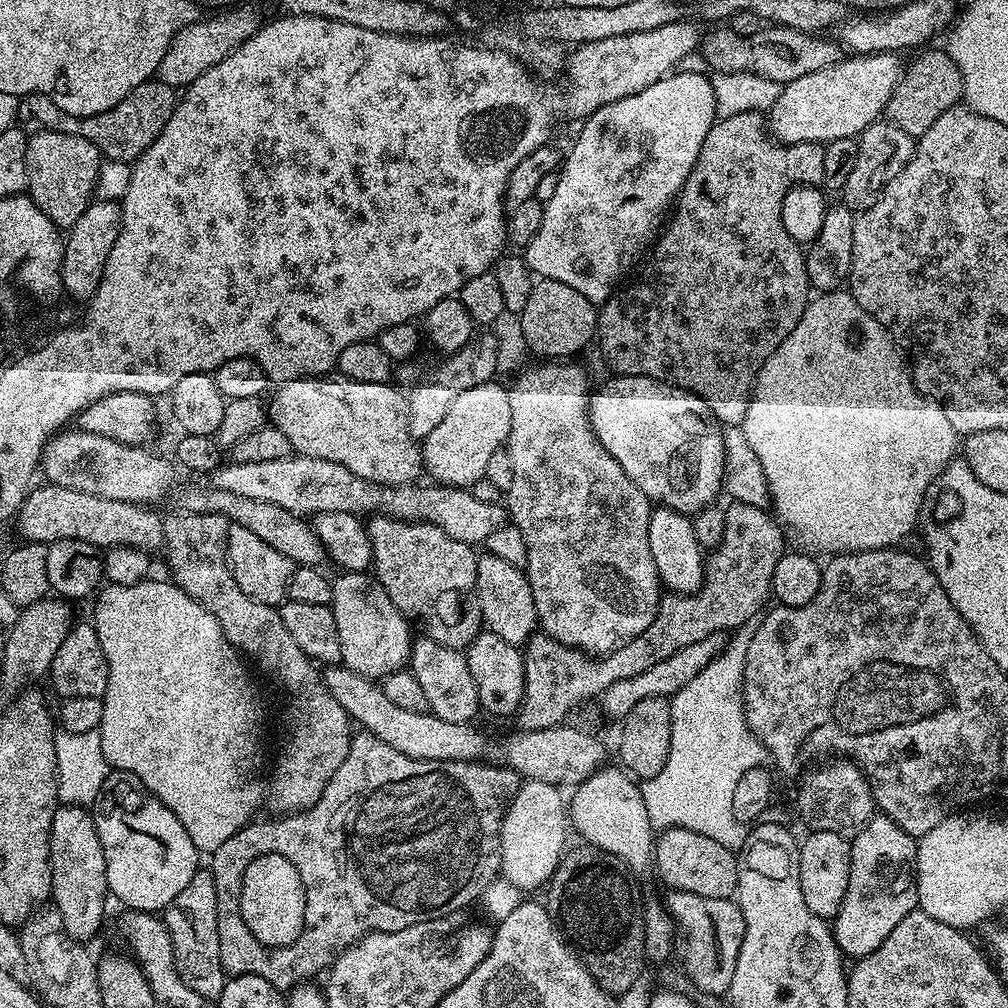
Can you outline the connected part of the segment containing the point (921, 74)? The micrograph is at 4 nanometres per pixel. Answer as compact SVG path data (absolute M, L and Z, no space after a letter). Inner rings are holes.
M943 47L931 48L924 50L929 52L921 51L919 53L921 56L909 68L907 65L903 69L894 94L884 108L884 116L888 123L898 126L898 130L906 130L906 134L910 134L913 138L926 134L926 130L934 126L939 116L961 103L964 94L962 74L958 66L954 66L954 62Z

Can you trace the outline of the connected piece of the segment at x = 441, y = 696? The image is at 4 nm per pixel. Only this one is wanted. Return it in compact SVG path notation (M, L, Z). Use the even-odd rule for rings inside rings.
M427 638L417 639L412 645L410 671L426 693L431 715L455 724L471 724L477 719L476 712L481 711L478 686L474 686L474 674L470 674L467 655L461 649L442 646L442 642Z

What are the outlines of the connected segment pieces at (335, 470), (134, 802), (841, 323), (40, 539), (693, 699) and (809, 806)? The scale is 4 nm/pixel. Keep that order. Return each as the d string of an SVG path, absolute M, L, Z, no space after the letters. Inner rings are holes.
M299 454L276 458L274 462L228 462L211 473L210 480L212 488L242 494L242 498L274 502L274 506L282 506L282 510L295 512L301 518L315 518L323 512L368 512L393 516L396 520L433 524L438 526L438 530L446 530L450 538L458 538L458 542L473 546L483 545L494 530L506 523L503 503L482 502L474 498L469 489L447 486L420 488L416 484L404 484L401 488L382 486L378 482L366 482L366 478L358 478L358 474L350 474L346 466L338 466L336 462Z
M113 771L100 798L94 805L94 819L102 850L106 854L108 890L124 903L123 907L138 912L163 913L201 867L201 853L196 851L186 826L153 796L139 780L127 772Z
M847 290L822 292L815 298L809 299L802 318L798 318L798 326L794 326L794 330L786 334L786 342L782 342L782 346L778 346L778 350L770 354L766 366L762 366L756 379L756 386L752 389L752 401L746 410L742 427L746 442L750 442L754 454L758 454L758 462L762 462L762 470L766 474L768 483L770 504L779 523L785 529L792 528L797 542L800 543L797 545L801 549L811 550L816 554L869 552L875 548L890 548L899 545L901 543L899 540L903 536L910 535L917 527L920 507L924 505L924 496L928 488L938 479L944 467L958 452L958 433L954 430L954 426L950 426L940 403L937 400L931 400L929 396L923 396L918 391L912 380L909 365L896 341L873 316L866 314L866 310L858 306L856 299Z
M45 483L44 488L33 487L25 496L20 511L14 517L14 525L20 531L20 540L29 544L53 544L59 540L90 542L90 546L109 548L137 548L152 554L164 547L164 522L161 513L143 504L131 504L114 498L98 498L94 494L82 494L82 490L66 490L57 484Z
M740 630L735 636L736 640L729 639L724 651L670 697L672 725L666 766L639 787L654 829L700 831L706 838L722 842L722 846L739 850L744 836L736 836L738 825L732 809L734 788L751 768L765 763L766 753L750 730L744 713L744 671L752 632Z
M832 758L809 767L799 777L798 783L800 789L796 792L796 808L811 831L851 838L861 832L874 815L868 779L864 777L863 770L847 758ZM828 762L829 764L824 764Z

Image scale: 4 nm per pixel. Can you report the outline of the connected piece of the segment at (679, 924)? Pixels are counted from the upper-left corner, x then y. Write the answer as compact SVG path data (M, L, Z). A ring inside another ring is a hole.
M675 890L667 894L667 910L676 919L676 927L682 937L678 952L684 955L685 974L698 991L723 997L734 978L738 950L742 950L742 938L746 934L746 922L739 903L732 898L702 898L698 894Z

